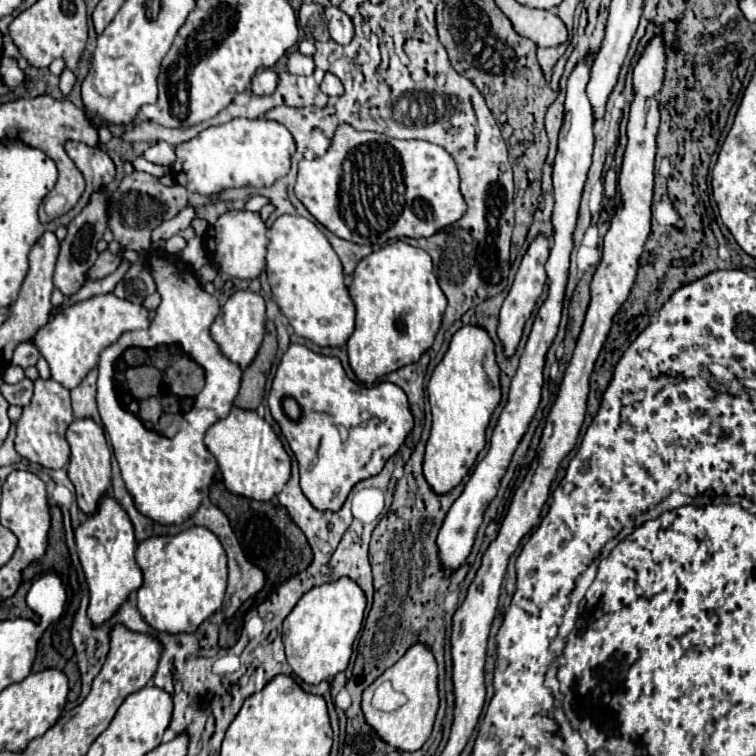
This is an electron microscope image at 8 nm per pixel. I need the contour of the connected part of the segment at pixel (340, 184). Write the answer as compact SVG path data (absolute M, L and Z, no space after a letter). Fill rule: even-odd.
M341 125L335 131L333 143L323 157L299 163L295 195L331 233L359 245L383 247L401 237L431 237L461 219L467 211L467 203L459 191L457 165L443 147L427 141L399 141L371 131L355 131L349 125Z

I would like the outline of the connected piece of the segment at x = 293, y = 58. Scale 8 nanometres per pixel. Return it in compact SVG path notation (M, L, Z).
M293 51L291 55L289 55L289 63L287 63L287 69L289 69L289 73L293 73L293 75L313 75L313 71L315 71L315 65L313 65L313 59L311 57L305 57L305 55L301 55L299 51Z

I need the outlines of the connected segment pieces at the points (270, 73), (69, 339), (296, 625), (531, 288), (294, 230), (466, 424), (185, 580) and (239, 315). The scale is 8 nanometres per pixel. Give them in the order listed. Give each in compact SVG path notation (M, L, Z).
M261 69L255 73L247 93L249 95L271 95L275 91L275 85L277 85L277 73L273 69Z
M105 293L81 301L75 307L67 307L55 317L51 317L49 323L35 333L33 343L39 349L39 353L47 359L51 379L55 379L67 389L73 389L97 365L99 353L111 343L115 343L121 333L145 327L149 327L149 321L147 311L141 305L119 299L113 293Z
M345 577L307 591L283 621L283 645L293 673L309 685L319 685L321 681L345 671L353 651L353 641L363 623L365 605L363 591L357 583Z
M539 235L529 245L529 249L527 249L527 253L525 253L525 257L521 261L521 267L519 267L519 271L515 275L515 281L511 285L511 291L503 301L501 315L499 315L499 327L497 327L497 337L499 337L501 345L503 345L503 355L505 357L515 355L515 349L517 349L517 345L521 341L521 335L523 335L523 327L525 327L527 319L531 317L539 295L543 293L543 287L545 287L545 281L547 281L547 273L545 273L547 257L549 257L549 241L547 241L547 237Z
M281 215L271 227L267 279L273 299L299 337L319 347L341 347L355 327L355 305L343 283L343 267L319 227L301 215Z
M467 325L453 335L443 361L435 367L429 379L427 395L433 425L425 447L423 475L437 495L445 495L461 483L485 447L485 429L489 425L491 411L501 401L499 367L495 365L495 347L487 331Z
M191 527L177 535L153 535L137 545L135 557L143 571L137 609L157 631L195 631L221 607L227 587L227 557L217 535L209 529Z
M249 289L235 291L221 307L221 313L211 325L211 337L219 343L221 351L241 369L245 369L257 355L263 335L265 335L265 301L259 293L253 293Z

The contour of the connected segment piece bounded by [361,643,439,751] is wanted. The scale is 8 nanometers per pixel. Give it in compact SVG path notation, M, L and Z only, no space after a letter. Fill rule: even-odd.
M417 643L413 645L393 667L389 667L381 677L377 677L365 691L363 691L363 701L361 701L361 709L365 715L365 721L373 727L373 731L379 735L381 741L385 741L387 745L395 747L397 751L417 751L423 747L423 743L429 739L431 729L433 729L433 721L437 715L437 707L439 707L439 695L437 695L437 663L433 659L433 653ZM383 681L391 681L393 689L401 691L407 697L407 703L391 713L383 713L371 707L371 697L373 691L379 683Z

